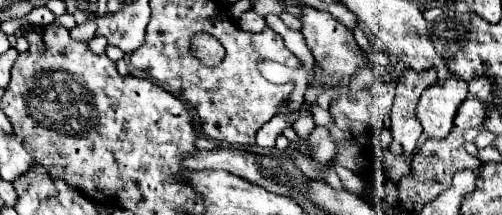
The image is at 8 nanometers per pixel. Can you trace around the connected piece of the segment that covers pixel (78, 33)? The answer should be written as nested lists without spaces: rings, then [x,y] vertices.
[[[88,21],[84,25],[76,25],[74,29],[70,30],[70,36],[76,41],[87,43],[95,36],[96,23],[94,21]]]

